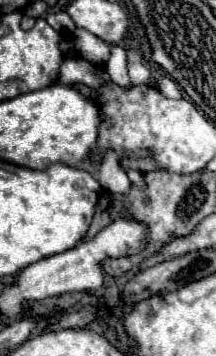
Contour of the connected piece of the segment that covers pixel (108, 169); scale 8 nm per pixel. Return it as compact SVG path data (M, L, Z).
M108 152L106 160L100 164L100 172L98 172L98 182L104 190L110 192L118 192L118 194L126 194L126 190L130 190L130 180L126 176L126 172L120 170L118 164L118 156L114 152Z

